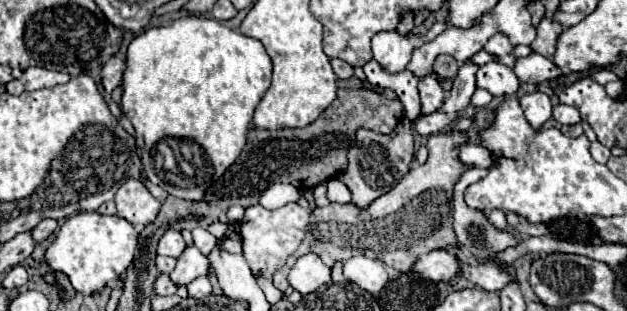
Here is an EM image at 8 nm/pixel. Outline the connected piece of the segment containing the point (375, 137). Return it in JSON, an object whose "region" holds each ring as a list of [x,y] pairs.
{"region":[[[403,118],[391,134],[377,134],[373,130],[361,128],[361,130],[357,130],[355,146],[347,154],[347,160],[349,160],[347,170],[341,172],[337,178],[349,186],[349,190],[353,194],[353,200],[351,200],[353,204],[367,206],[375,198],[383,196],[395,184],[401,182],[401,178],[411,168],[413,152],[415,152],[415,148],[413,148],[413,130],[411,130],[411,122],[407,118]]]}

